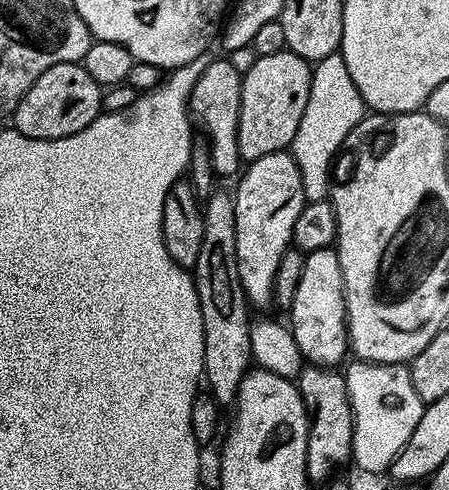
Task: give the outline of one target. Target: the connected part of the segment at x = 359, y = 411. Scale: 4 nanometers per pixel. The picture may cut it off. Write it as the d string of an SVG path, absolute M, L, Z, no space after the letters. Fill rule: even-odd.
M351 362L350 368L345 368L346 388L350 398L350 408L354 414L354 436L352 437L352 459L358 462L362 471L385 472L393 463L400 449L412 437L412 429L420 425L420 417L424 404L416 397L416 389L412 389L412 377L409 366L400 363L364 363Z

